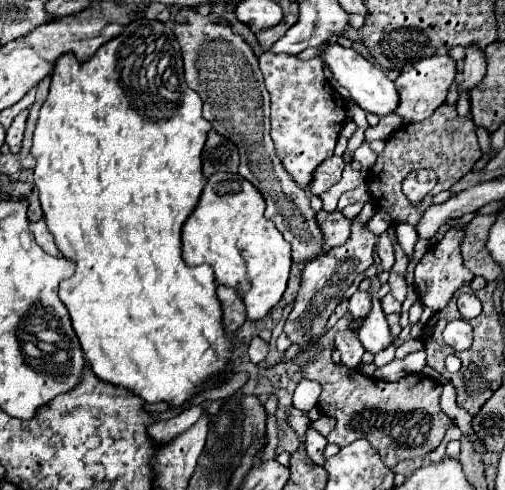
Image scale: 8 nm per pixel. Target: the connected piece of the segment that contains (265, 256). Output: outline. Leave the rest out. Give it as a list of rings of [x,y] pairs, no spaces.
[[[215,172],[215,176],[207,178],[199,202],[181,230],[181,256],[185,264],[189,266],[209,264],[219,284],[239,290],[247,308],[247,320],[263,318],[281,300],[287,288],[287,278],[291,268],[291,246],[275,228],[275,224],[263,216],[263,212],[265,212],[265,200],[247,180],[243,180],[239,174]]]

